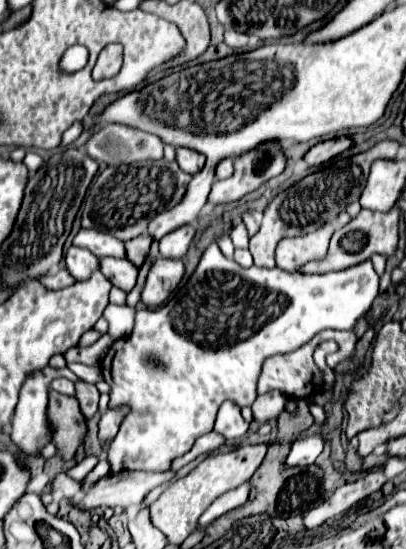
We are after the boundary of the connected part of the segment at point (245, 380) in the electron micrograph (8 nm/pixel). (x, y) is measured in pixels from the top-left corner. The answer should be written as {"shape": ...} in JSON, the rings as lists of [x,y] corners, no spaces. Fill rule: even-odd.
{"shape":[[[210,244],[204,250],[194,274],[188,278],[186,284],[182,284],[176,290],[176,294],[168,300],[168,304],[164,304],[160,308],[154,308],[154,310],[150,310],[150,308],[138,310],[132,334],[126,336],[126,338],[116,340],[112,344],[112,348],[108,350],[106,358],[100,362],[104,378],[112,388],[110,390],[110,408],[122,406],[122,404],[130,406],[130,412],[122,420],[122,426],[120,426],[116,438],[112,440],[110,448],[108,448],[110,472],[112,474],[124,472],[124,470],[128,470],[128,472],[140,472],[140,470],[142,472],[168,472],[172,468],[172,460],[184,456],[200,436],[208,434],[214,428],[216,412],[218,412],[218,408],[224,400],[234,400],[238,406],[250,406],[256,400],[256,396],[258,396],[256,382],[258,382],[258,376],[260,376],[260,370],[262,370],[262,364],[264,364],[266,358],[270,358],[274,354],[292,352],[292,350],[300,348],[302,344],[306,344],[314,334],[318,334],[320,330],[326,330],[326,328],[352,330],[356,326],[356,322],[372,308],[376,296],[378,296],[378,274],[374,272],[374,266],[372,266],[370,260],[366,260],[364,264],[356,264],[352,268],[346,268],[346,270],[328,272],[328,274],[320,274],[320,276],[306,276],[306,274],[300,274],[300,272],[284,272],[280,268],[258,268],[258,266],[242,268],[234,260],[224,258],[224,254],[220,252],[220,248],[216,244]]]}

